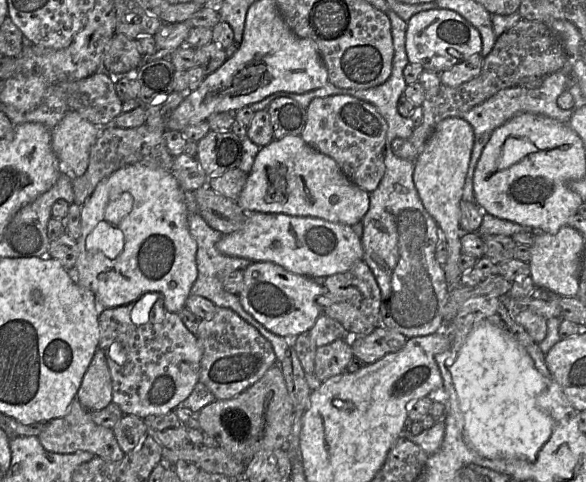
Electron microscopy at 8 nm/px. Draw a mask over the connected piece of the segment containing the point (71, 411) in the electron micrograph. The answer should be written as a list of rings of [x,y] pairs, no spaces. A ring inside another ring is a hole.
[[[76,398],[73,399],[66,413],[49,421],[37,438],[43,448],[49,452],[70,454],[88,451],[108,461],[119,461],[125,456],[113,430],[94,423],[90,411],[86,410]]]

